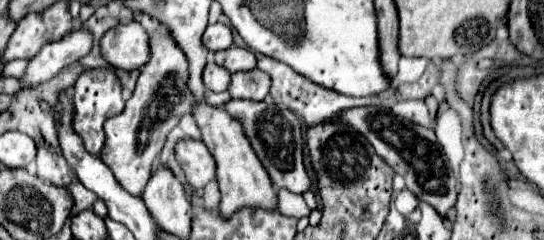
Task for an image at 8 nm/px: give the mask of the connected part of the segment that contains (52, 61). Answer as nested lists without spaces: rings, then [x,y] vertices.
[[[73,30],[65,40],[45,44],[35,58],[29,60],[25,74],[19,78],[23,88],[35,88],[53,76],[57,76],[65,66],[77,62],[91,50],[91,34],[87,30]]]

